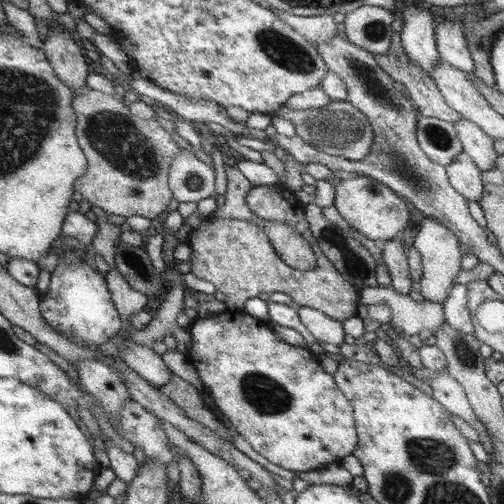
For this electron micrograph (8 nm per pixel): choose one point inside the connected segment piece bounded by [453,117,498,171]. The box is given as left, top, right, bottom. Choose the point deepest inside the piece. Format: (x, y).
(478, 145)

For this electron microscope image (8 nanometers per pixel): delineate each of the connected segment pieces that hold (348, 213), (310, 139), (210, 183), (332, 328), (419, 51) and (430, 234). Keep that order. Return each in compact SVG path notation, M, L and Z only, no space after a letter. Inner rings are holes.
M356 174L346 175L342 179L332 178L329 181L334 185L336 192L334 206L353 228L353 232L358 231L366 238L382 244L393 239L398 232L402 232L410 222L406 204L385 183L366 175Z
M330 101L324 107L317 109L294 110L286 104L275 112L275 115L290 120L295 126L297 135L309 144L332 156L342 156L348 161L361 161L372 151L374 145L374 128L369 117L358 110L353 103L346 101Z
M182 149L174 155L174 162L170 165L169 186L174 191L174 198L178 203L194 202L198 204L200 200L208 198L214 194L214 168L204 164L202 160L187 149Z
M298 307L297 313L304 326L319 342L327 342L336 346L340 346L344 342L346 334L344 334L342 321L330 318L329 315L314 307Z
M416 6L404 9L401 40L404 53L415 66L431 74L441 62L437 50L436 26L428 10Z
M424 217L421 222L414 242L413 252L420 252L424 273L419 280L419 292L424 296L426 301L432 301L438 304L448 298L449 290L455 285L455 279L460 274L460 262L462 260L462 251L460 251L460 241L444 224L440 224L434 218Z

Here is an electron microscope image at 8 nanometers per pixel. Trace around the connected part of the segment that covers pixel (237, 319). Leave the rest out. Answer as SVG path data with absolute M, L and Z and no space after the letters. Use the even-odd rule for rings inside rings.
M224 308L216 315L192 321L189 329L190 335L192 335L192 348L187 353L189 360L198 371L209 396L213 398L216 408L226 416L225 418L231 423L231 426L238 434L243 436L251 444L252 449L256 450L257 454L260 454L260 456L263 456L272 464L295 473L321 470L326 465L339 463L345 457L352 455L354 449L357 449L360 436L357 435L356 412L353 410L353 404L345 398L337 384L334 384L335 378L332 378L330 374L326 374L320 368L320 364L316 362L316 358L308 352L308 348L304 350L304 348L292 346L285 340L279 339L274 334L273 329L266 325L266 322L252 317L252 315L248 315L242 310L232 311Z

